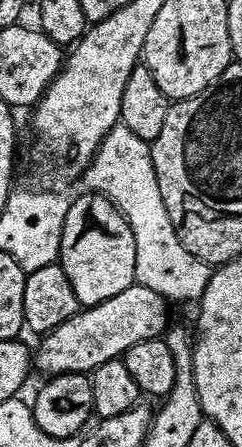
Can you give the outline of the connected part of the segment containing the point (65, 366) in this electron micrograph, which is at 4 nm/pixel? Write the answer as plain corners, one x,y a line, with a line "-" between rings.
134,283
126,291
118,291
110,299
97,305
81,308
66,323
54,327
39,338
40,346
34,349
34,365
44,375
58,373
88,373
97,369
106,359
123,358
125,351
142,339
160,337
169,328
169,302
158,291

